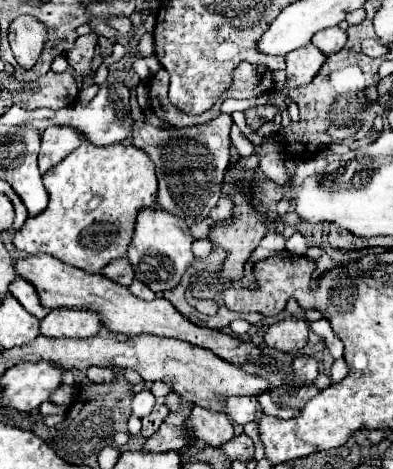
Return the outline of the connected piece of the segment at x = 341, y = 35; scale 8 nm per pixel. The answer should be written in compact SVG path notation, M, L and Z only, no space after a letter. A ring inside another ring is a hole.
M332 26L328 30L320 30L314 38L312 38L312 44L318 46L326 56L328 54L334 54L334 52L340 52L346 44L346 32L340 30L338 26Z

